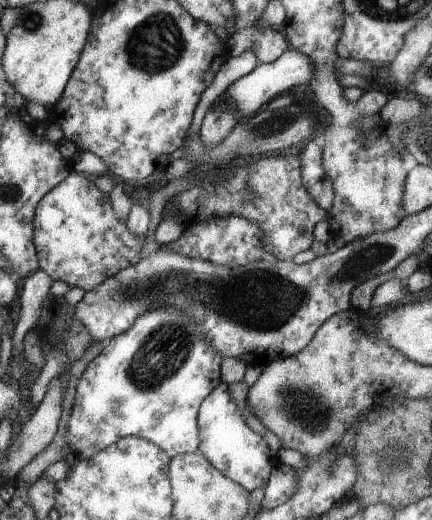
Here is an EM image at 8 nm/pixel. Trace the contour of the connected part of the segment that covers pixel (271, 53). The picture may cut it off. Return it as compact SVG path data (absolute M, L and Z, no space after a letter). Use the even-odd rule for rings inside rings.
M271 27L239 29L229 35L227 44L231 57L239 57L247 51L253 51L259 63L275 62L289 46L287 39Z

